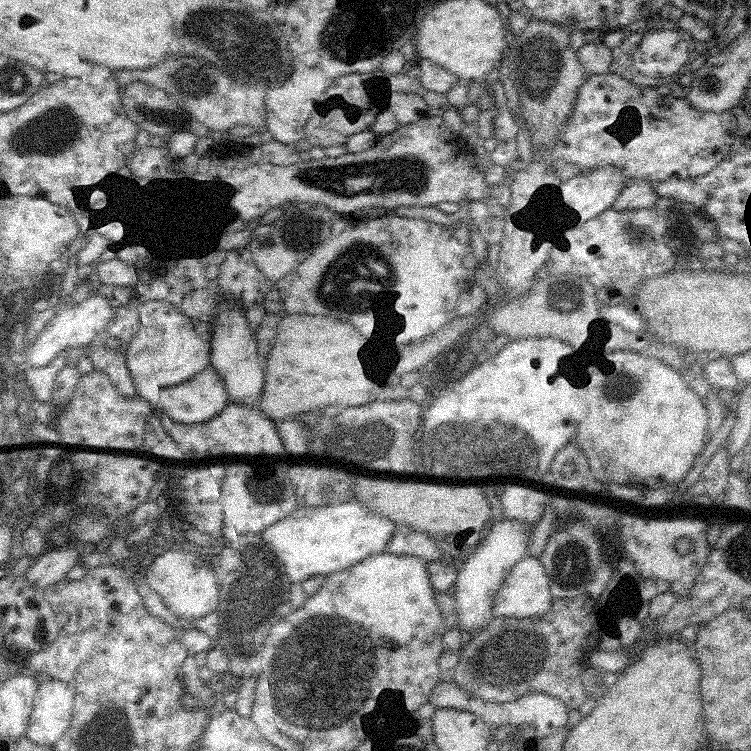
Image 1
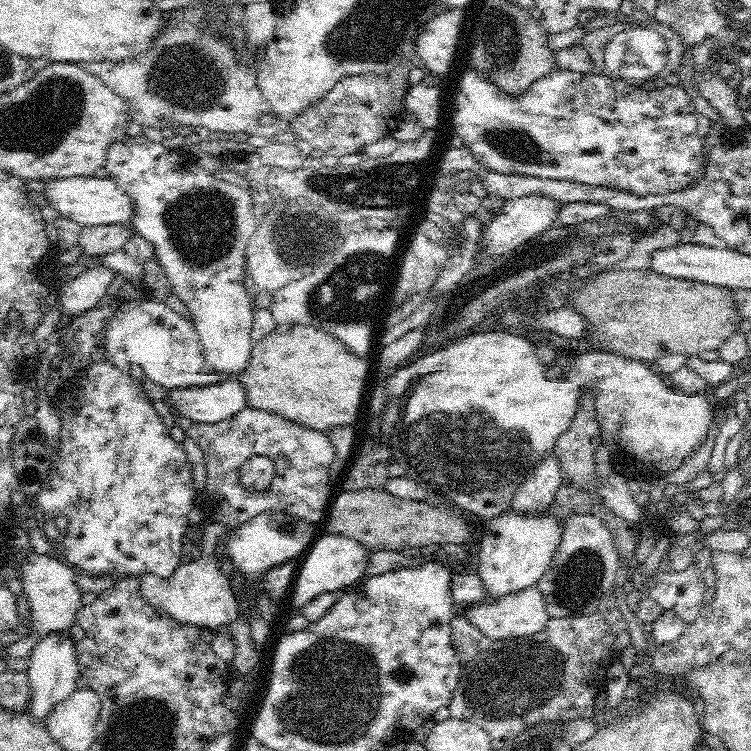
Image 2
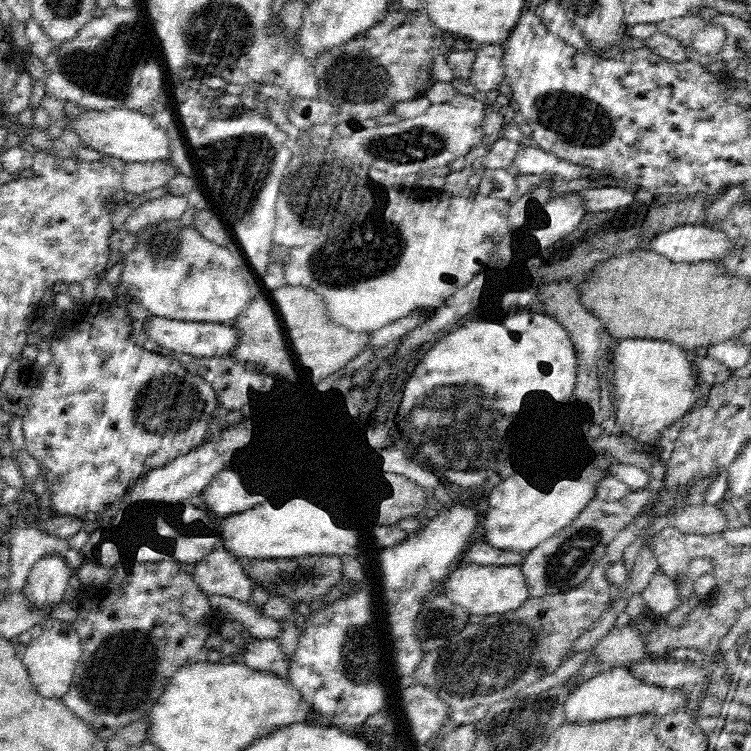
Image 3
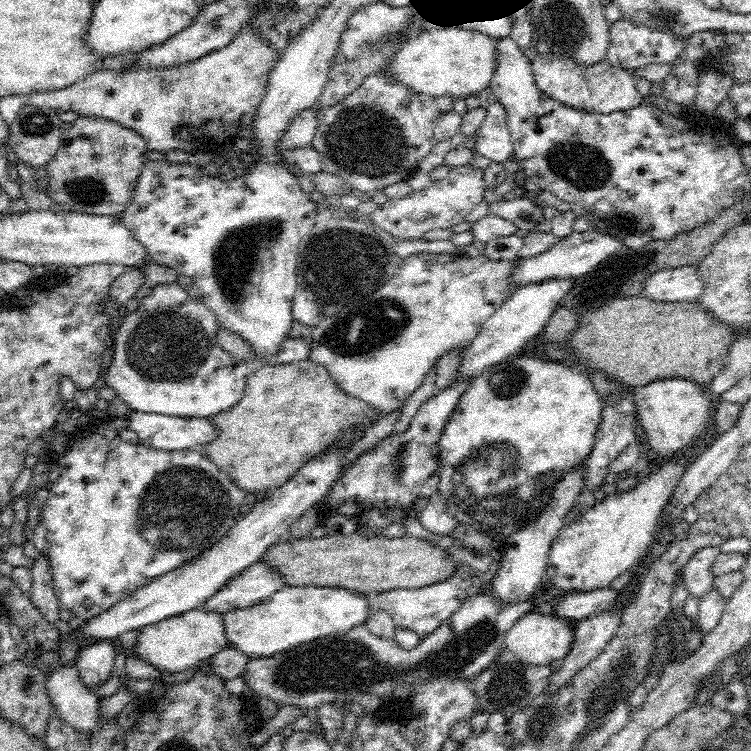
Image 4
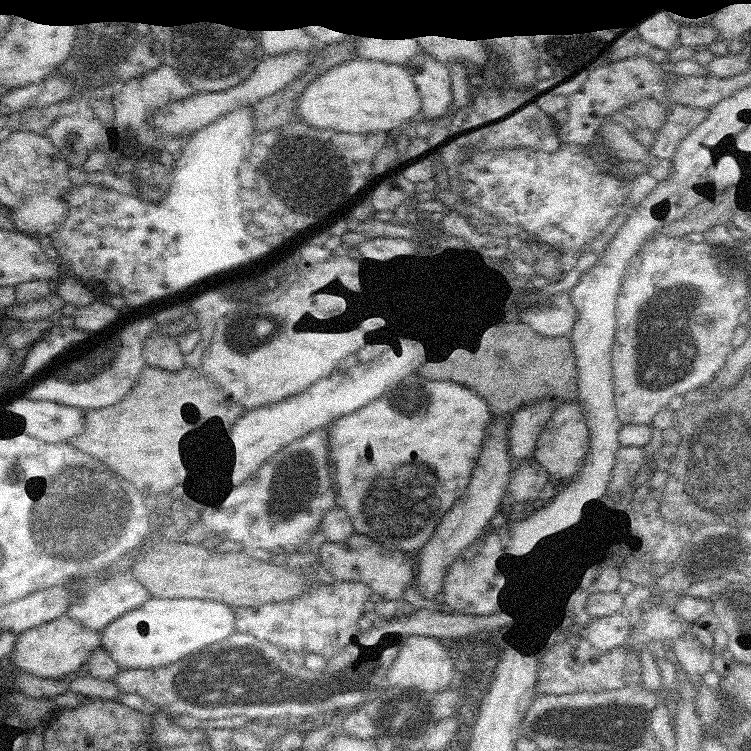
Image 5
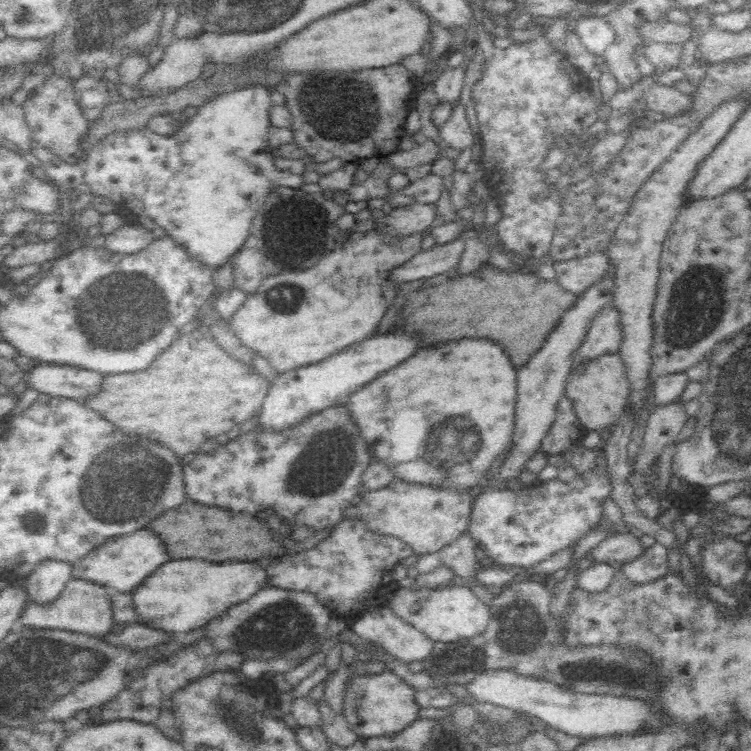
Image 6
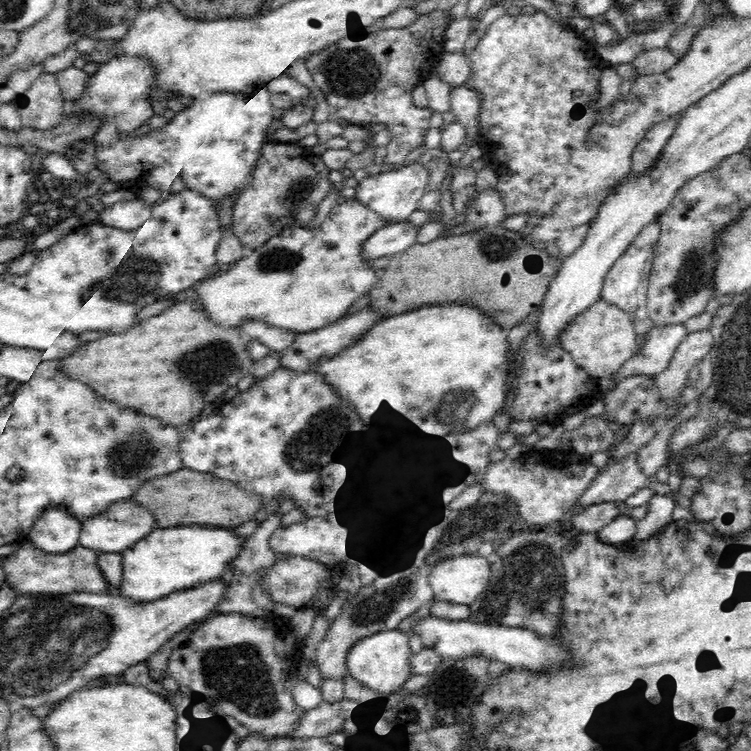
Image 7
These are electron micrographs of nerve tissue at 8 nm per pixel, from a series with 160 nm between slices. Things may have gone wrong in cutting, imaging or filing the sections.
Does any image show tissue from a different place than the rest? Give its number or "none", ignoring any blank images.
none

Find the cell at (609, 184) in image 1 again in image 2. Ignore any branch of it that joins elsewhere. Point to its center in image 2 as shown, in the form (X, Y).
(529, 215)

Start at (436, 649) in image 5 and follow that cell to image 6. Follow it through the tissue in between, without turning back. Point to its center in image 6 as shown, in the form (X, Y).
(453, 613)

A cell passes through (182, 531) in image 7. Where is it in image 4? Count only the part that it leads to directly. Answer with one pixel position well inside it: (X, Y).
(296, 615)

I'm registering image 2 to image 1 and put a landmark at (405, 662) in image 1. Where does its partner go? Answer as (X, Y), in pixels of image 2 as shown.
(415, 679)

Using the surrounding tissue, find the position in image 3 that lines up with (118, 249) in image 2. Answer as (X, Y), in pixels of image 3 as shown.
(177, 191)

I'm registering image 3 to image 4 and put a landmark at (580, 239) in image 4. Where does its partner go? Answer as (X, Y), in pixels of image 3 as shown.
(566, 189)

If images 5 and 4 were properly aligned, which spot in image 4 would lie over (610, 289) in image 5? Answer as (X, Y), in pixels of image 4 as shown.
(696, 261)

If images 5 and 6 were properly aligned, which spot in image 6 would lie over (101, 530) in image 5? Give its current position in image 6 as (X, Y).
(147, 490)

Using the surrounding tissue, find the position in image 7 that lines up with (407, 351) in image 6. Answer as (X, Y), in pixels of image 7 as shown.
(415, 310)

